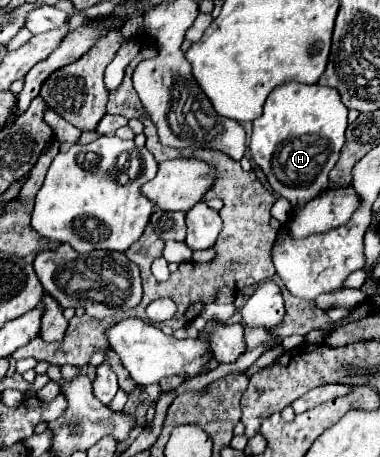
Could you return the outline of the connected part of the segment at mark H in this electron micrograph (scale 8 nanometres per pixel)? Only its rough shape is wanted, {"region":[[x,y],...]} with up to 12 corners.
{"region":[[282,84],[254,120],[252,160],[292,206],[328,188],[348,108]]}

